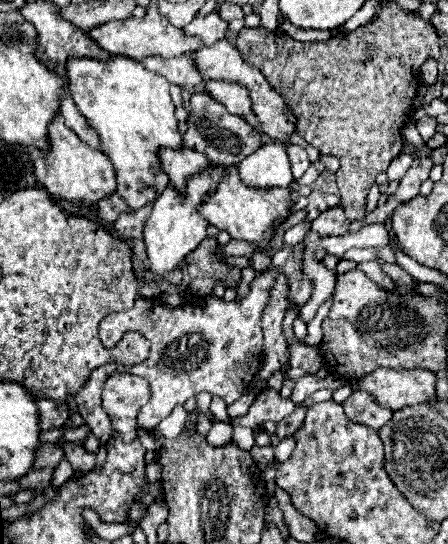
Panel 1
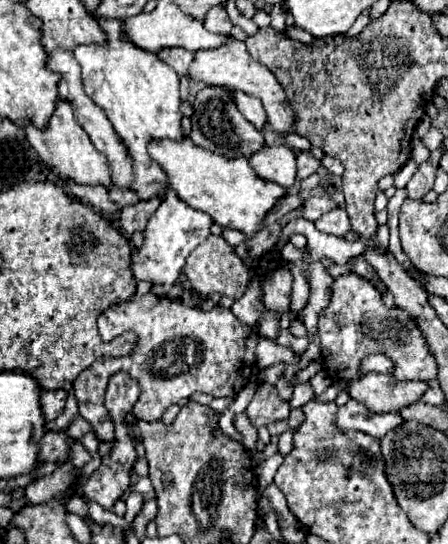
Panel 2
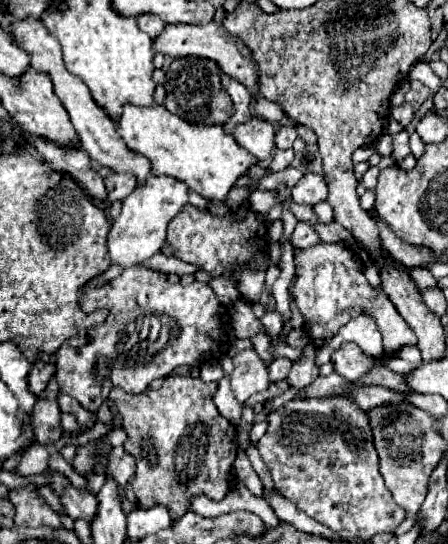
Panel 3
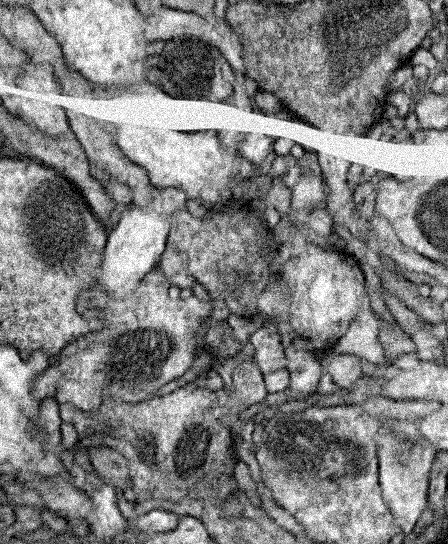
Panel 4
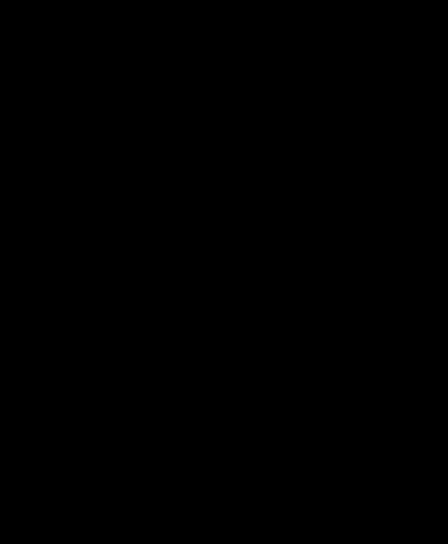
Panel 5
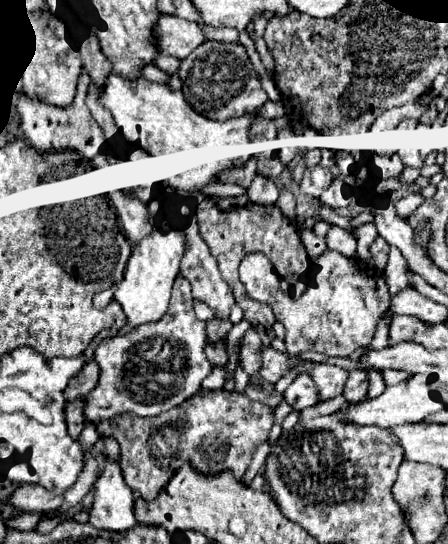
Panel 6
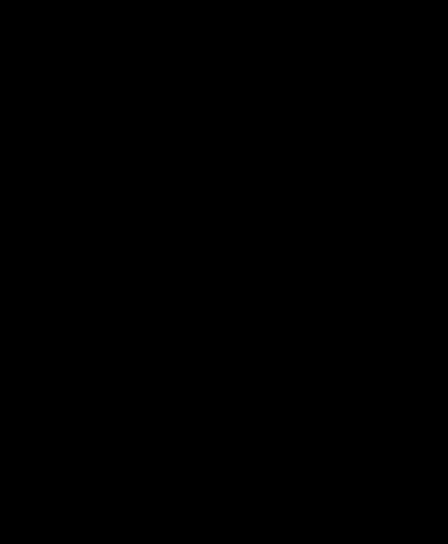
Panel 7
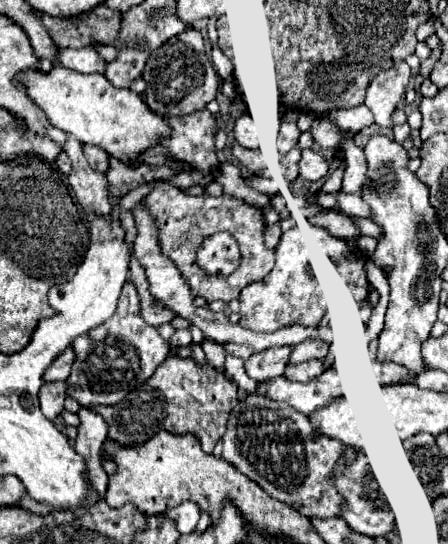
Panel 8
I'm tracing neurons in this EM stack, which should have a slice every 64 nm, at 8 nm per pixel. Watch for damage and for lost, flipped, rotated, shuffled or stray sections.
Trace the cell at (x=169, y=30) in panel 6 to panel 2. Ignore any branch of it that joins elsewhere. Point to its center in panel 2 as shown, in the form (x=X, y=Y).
(x=231, y=66)

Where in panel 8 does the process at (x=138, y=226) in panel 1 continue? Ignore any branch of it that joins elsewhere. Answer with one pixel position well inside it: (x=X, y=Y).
(x=99, y=161)

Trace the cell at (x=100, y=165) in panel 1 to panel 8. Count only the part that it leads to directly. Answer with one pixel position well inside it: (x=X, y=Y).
(x=4, y=50)

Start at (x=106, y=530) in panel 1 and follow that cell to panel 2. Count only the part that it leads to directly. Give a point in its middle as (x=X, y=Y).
(x=75, y=505)

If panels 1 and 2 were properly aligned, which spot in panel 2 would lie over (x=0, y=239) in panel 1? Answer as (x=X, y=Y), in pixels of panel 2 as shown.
(x=5, y=230)

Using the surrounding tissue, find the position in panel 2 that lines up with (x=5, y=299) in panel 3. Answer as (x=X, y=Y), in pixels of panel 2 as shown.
(x=24, y=324)

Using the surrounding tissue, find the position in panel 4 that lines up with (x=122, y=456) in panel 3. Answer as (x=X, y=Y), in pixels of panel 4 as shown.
(x=122, y=461)

